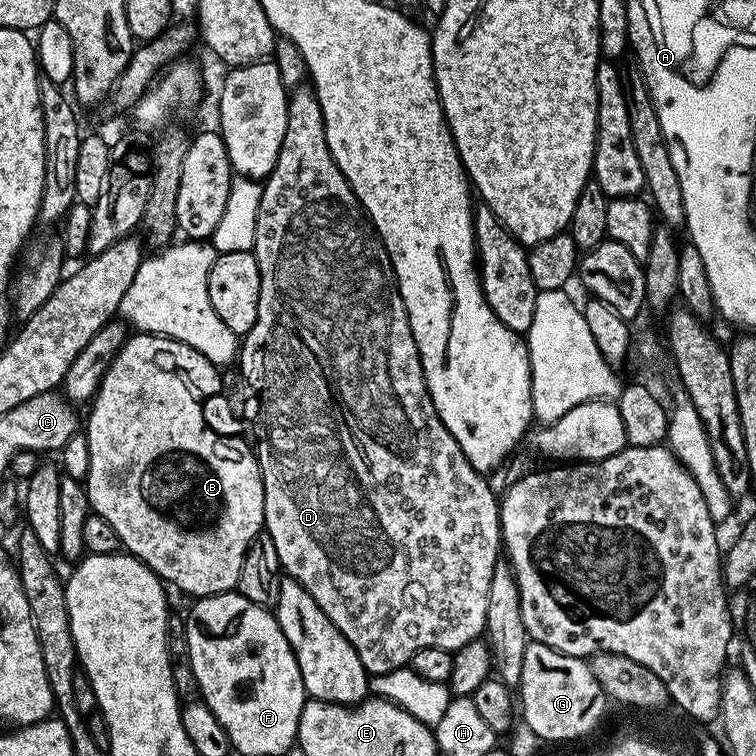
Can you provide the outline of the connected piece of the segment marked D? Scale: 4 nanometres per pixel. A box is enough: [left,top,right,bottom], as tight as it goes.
[238,86,502,676]

